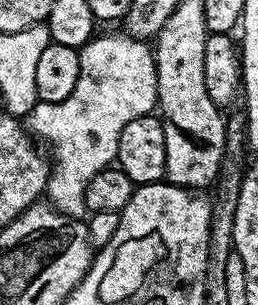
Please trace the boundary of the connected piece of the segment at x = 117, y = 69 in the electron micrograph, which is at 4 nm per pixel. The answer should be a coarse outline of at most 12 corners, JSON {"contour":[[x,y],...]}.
{"contour":[[127,34],[79,49],[74,94],[36,103],[52,147],[47,203],[89,215],[124,127],[158,104],[153,49]]}

